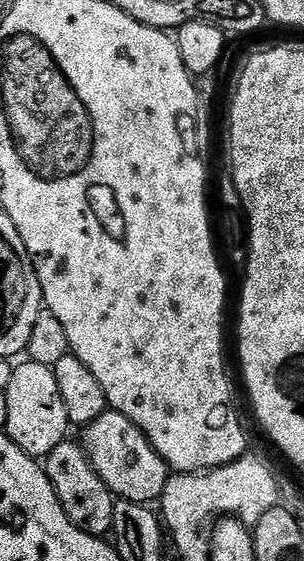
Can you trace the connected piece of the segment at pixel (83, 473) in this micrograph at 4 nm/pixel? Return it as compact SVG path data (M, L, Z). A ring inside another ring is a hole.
M67 440L63 444L59 444L59 448L55 448L49 453L48 458L44 459L43 465L46 476L55 488L55 496L59 496L59 504L63 504L63 512L67 512L67 520L71 520L71 524L75 524L75 528L79 528L88 534L108 535L113 529L115 495L107 488L107 484L103 484L103 480L99 480L95 468L91 468L84 448L76 441Z

